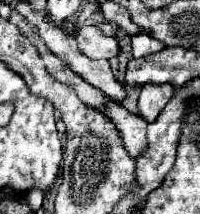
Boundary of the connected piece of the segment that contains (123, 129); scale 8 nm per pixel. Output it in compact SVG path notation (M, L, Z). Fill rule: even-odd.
M108 104L104 114L118 126L120 136L124 140L124 148L132 158L138 158L140 154L146 152L146 128L148 122L142 120L142 116L130 114L124 106L120 104Z

